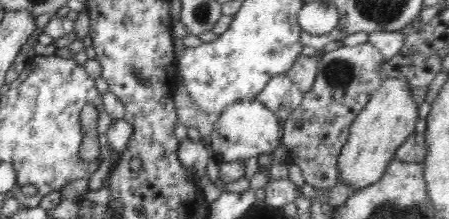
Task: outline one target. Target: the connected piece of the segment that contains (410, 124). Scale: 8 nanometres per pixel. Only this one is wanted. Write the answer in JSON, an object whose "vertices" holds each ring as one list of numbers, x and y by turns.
{"vertices":[[384,78,383,85,357,115,350,127,349,137,338,158,338,173,344,184,357,191,378,182,403,142,415,132,419,109,411,96,412,88,405,79]]}

